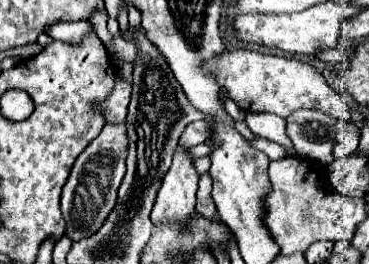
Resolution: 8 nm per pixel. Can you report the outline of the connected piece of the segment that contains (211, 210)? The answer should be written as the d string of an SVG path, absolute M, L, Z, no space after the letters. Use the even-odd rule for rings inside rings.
M203 174L199 180L199 190L197 190L197 206L195 210L203 216L215 216L215 204L211 198L211 180L209 174Z

